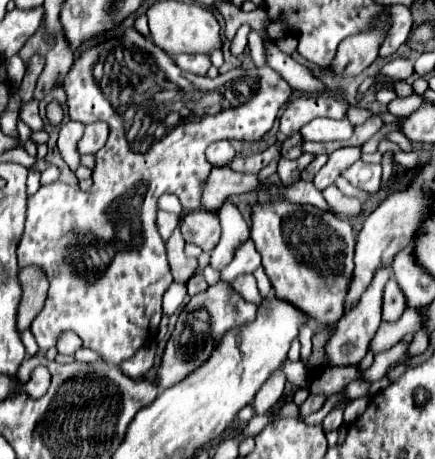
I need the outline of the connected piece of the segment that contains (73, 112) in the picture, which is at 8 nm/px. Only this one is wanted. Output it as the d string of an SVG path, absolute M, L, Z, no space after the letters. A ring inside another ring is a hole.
M126 29L118 41L104 41L102 45L80 51L64 77L64 91L68 117L72 121L80 121L84 125L104 121L110 127L110 135L106 145L96 153L92 191L88 189L88 193L84 193L76 187L56 181L40 187L38 193L28 199L26 227L16 249L18 267L24 269L36 265L46 273L50 283L44 309L32 321L30 331L42 353L54 347L60 331L74 331L82 339L84 347L96 351L106 363L120 365L156 337L158 323L162 319L162 295L172 283L164 241L156 226L158 199L164 193L174 193L180 197L184 209L202 209L204 183L212 169L205 157L206 147L222 139L260 141L270 131L280 107L288 101L290 85L268 65L260 69L238 67L218 75L216 79L192 75L182 71L168 53L152 45L152 41L148 41L136 29ZM122 51L128 57L124 75ZM84 237L96 237L98 241L114 243L116 255L106 271L88 271L82 277L70 265L70 259L76 255L76 249Z

